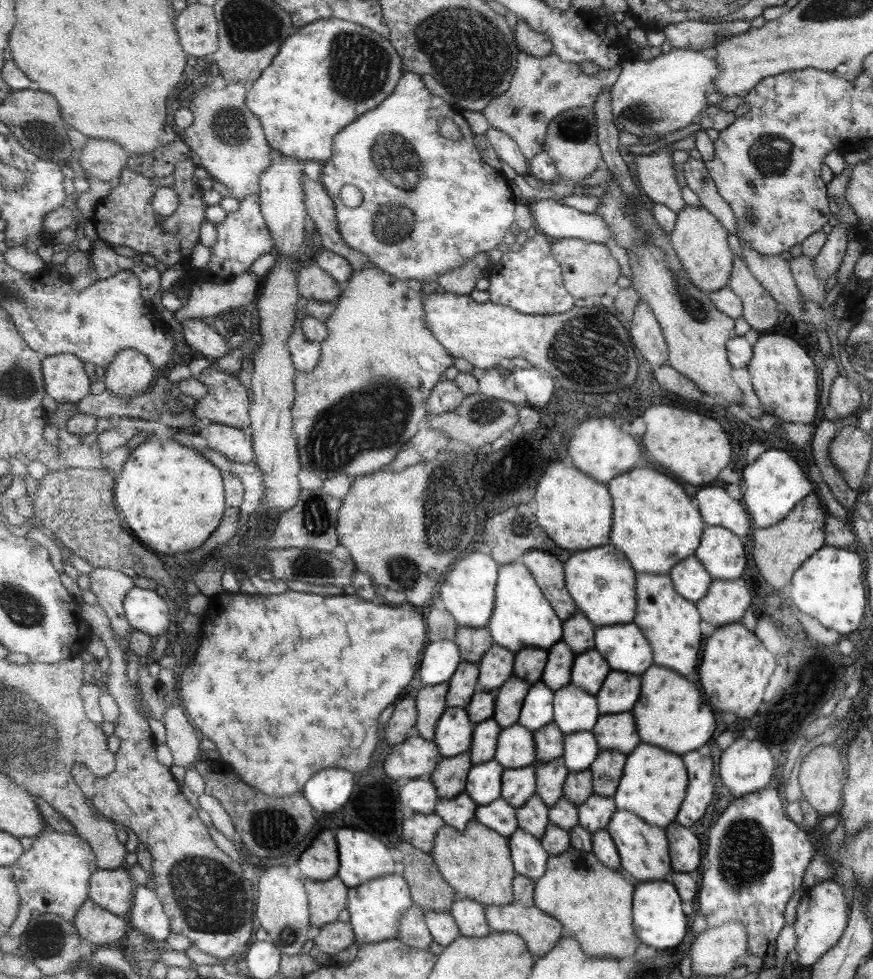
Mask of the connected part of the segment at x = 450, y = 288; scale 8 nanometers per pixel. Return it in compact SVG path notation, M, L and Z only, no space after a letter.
M482 252L473 260L462 264L461 268L450 270L435 281L446 292L453 292L457 295L470 295L475 290L475 286L477 286L477 279L481 278L481 272L483 271L483 266L487 264L487 258L489 258L489 253Z

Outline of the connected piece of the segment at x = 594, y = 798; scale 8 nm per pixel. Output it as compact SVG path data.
M593 793L583 804L577 806L577 810L578 825L592 833L606 828L606 824L616 811L616 806L612 797Z

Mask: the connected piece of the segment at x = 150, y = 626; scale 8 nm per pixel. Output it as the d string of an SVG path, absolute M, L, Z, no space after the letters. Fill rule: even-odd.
M132 588L124 600L124 607L128 619L131 620L132 627L139 632L158 638L171 626L173 619L173 607L166 597L161 597L153 589Z

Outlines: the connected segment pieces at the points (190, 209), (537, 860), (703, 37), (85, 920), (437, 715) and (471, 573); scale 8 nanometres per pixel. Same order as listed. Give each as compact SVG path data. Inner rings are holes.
M187 160L179 162L173 175L150 179L126 167L121 172L118 186L97 205L93 224L99 238L111 246L127 246L138 253L150 254L167 264L168 269L178 262L187 263L195 244L199 242L199 230L205 222L205 206L209 205L204 201L203 190L193 183L195 168L195 164ZM160 188L172 188L178 192L180 198L175 214L163 217L162 227L157 225L157 212L153 206L153 199Z
M520 828L509 839L514 867L518 874L539 880L546 871L548 860L548 851L541 844L540 837Z
M683 21L670 23L662 31L665 46L670 48L689 48L689 50L707 52L715 45L749 31L749 21Z
M90 898L84 902L73 923L80 937L97 947L119 942L121 938L125 938L131 925L126 917L109 912L109 909L95 904Z
M450 682L438 685L423 685L417 690L418 734L427 740L435 740L438 724L444 712L448 710Z
M473 552L446 576L439 586L439 597L444 606L463 626L488 627L496 607L496 586L500 576L500 564L489 554Z

